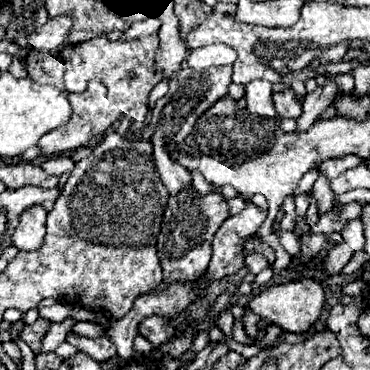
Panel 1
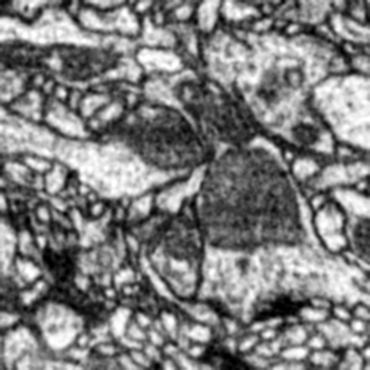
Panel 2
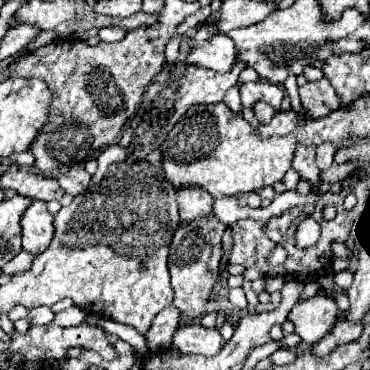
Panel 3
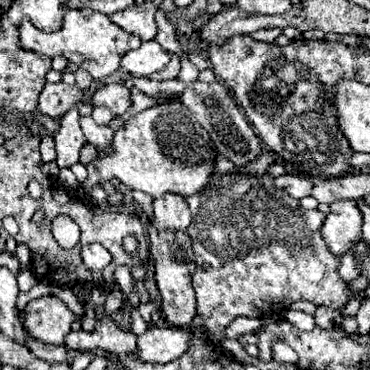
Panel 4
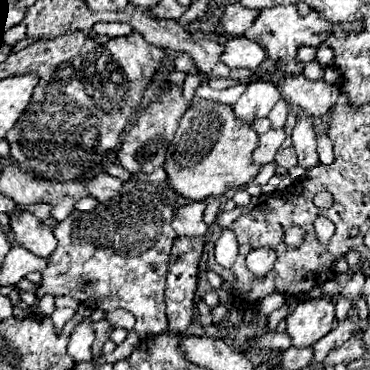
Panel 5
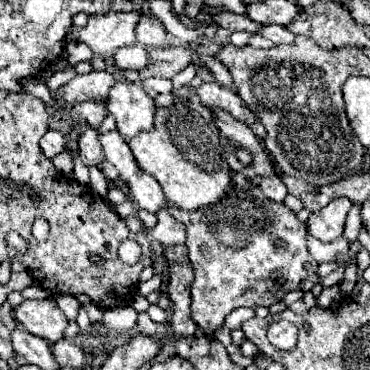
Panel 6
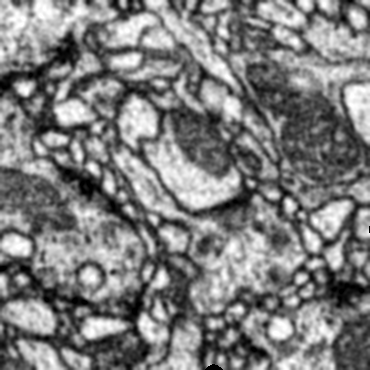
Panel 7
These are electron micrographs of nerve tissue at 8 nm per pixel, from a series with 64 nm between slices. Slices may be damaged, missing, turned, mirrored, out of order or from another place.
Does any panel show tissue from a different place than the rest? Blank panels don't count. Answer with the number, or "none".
none

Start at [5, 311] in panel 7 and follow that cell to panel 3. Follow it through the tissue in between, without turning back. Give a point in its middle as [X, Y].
[312, 319]

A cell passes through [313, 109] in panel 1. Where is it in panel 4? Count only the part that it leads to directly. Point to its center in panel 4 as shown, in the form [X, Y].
[99, 136]

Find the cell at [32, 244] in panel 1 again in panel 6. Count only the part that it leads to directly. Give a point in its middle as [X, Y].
[326, 226]

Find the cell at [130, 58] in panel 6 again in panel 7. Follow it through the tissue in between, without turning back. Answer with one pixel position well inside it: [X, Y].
[124, 60]

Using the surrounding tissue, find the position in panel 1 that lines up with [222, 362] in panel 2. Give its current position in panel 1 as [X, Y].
[143, 359]

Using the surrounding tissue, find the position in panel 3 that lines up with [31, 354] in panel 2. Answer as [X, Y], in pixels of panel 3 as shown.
[336, 343]

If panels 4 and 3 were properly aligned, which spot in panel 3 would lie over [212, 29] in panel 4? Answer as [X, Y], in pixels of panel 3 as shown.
[161, 30]

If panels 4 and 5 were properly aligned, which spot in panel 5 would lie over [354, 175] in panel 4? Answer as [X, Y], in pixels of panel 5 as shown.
[21, 169]

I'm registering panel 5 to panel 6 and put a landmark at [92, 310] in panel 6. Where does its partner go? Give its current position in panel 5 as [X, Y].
[265, 316]

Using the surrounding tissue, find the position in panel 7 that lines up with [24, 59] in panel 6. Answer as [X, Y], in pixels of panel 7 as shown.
[25, 58]

